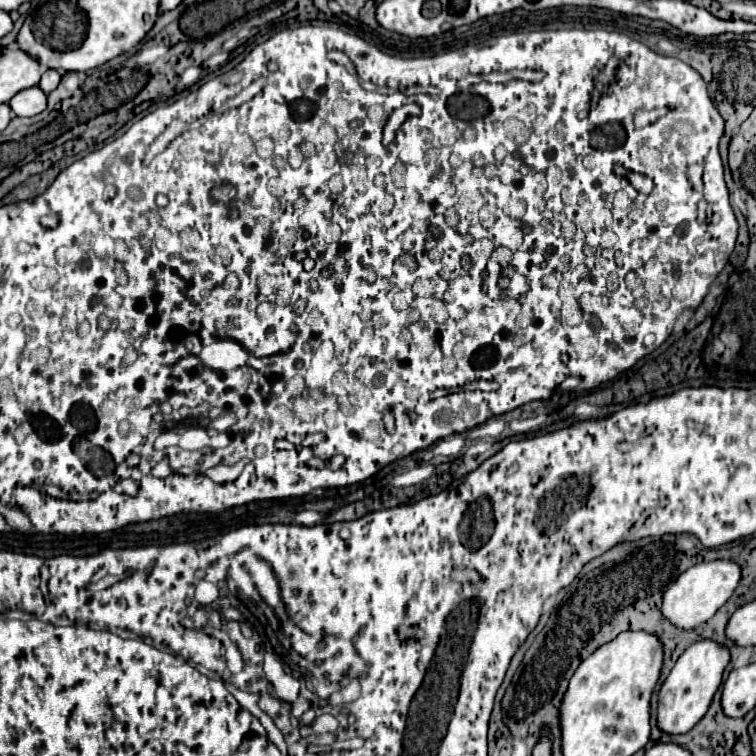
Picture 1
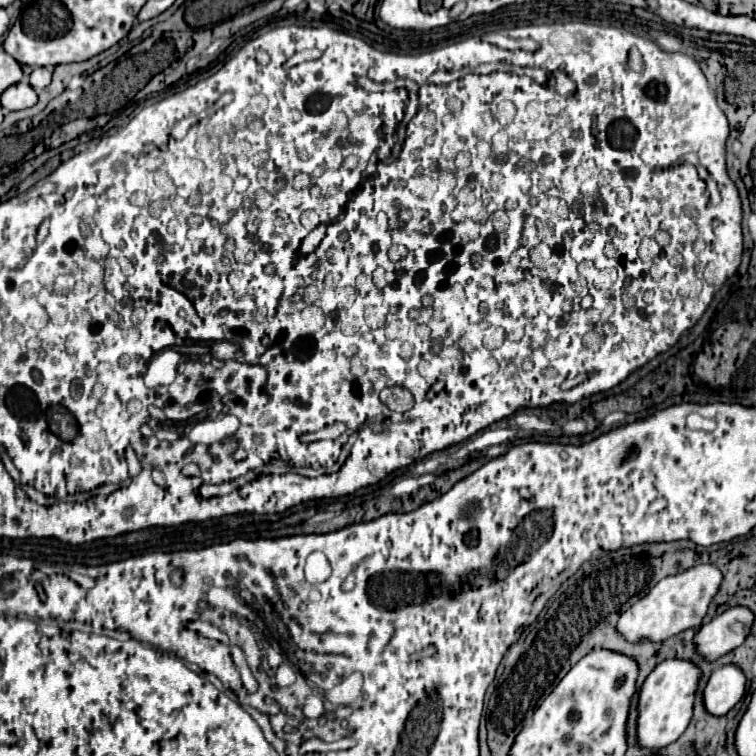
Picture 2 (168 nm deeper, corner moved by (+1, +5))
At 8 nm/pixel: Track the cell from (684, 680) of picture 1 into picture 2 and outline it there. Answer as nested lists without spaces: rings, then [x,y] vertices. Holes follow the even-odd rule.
[[[665,660],[663,664],[657,664],[655,670],[647,676],[639,690],[639,702],[637,702],[637,746],[645,750],[661,750],[675,742],[685,728],[689,726],[689,720],[693,716],[693,700],[695,690],[701,678],[701,670],[687,662],[687,660]]]

